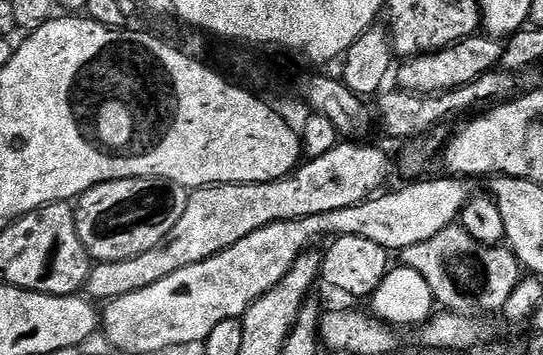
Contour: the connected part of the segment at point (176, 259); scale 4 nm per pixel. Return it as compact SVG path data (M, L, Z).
M355 140L340 141L329 152L325 152L325 156L317 156L304 161L295 173L272 182L254 182L253 184L236 184L234 186L204 186L203 189L194 191L187 199L187 207L181 220L177 220L177 224L167 233L167 239L160 246L141 256L133 256L129 260L101 262L92 265L91 274L87 278L85 287L86 297L99 304L109 303L117 296L129 296L129 292L149 288L149 284L157 284L157 280L165 280L165 276L169 276L189 264L204 262L217 252L225 252L225 248L237 244L237 240L245 240L245 236L249 236L249 232L257 232L274 222L296 222L305 216L317 216L321 212L337 212L341 208L349 208L353 204L364 202L382 187L379 185L387 178L386 156L377 147L367 145L371 144L360 144Z

